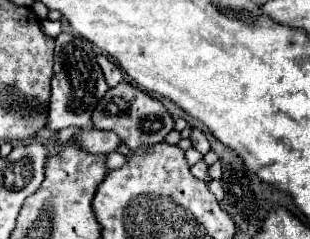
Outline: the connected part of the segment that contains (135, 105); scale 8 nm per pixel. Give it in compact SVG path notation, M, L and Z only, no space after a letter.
M120 83L120 85L108 89L108 93L102 97L102 101L98 101L92 121L94 121L96 129L114 131L122 139L122 143L130 149L162 143L164 137L174 129L174 121L172 121L170 113L166 111L166 107L130 83Z

